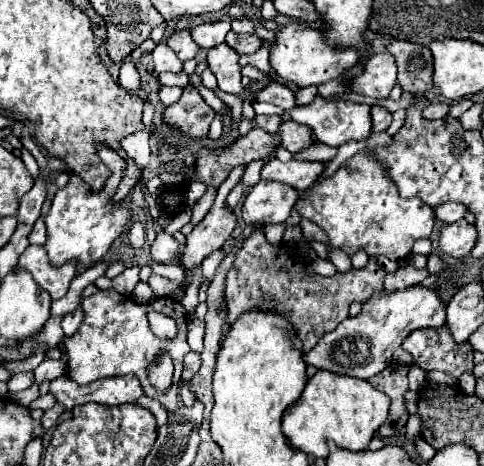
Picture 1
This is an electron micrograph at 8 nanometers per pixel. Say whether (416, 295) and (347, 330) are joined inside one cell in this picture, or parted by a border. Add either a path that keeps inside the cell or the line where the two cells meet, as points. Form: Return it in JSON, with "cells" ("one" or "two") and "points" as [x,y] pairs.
{"cells":"one","points":[[383,330]]}

